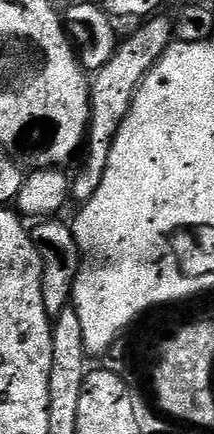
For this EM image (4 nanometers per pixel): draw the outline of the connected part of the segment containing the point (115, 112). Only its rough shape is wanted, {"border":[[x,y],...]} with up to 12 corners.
{"border":[[152,16],[90,82],[83,204],[98,192],[112,142],[137,90],[172,45],[173,23]]}

